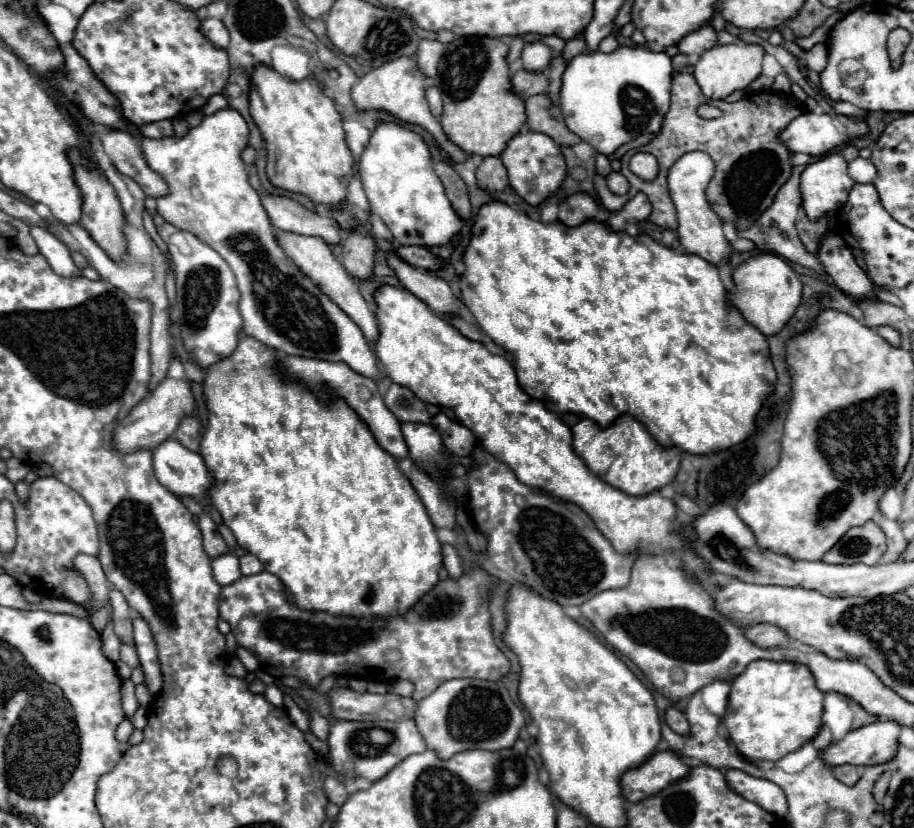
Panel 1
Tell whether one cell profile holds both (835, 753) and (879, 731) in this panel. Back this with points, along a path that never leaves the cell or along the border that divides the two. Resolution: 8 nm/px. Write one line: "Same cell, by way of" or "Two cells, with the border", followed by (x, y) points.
Same cell, by way of (857, 748)

